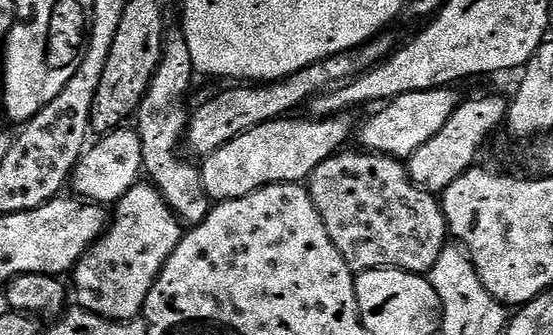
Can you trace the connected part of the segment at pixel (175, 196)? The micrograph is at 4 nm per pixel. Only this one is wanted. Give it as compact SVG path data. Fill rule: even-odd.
M184 35L171 36L164 41L161 61L151 78L151 86L143 102L137 107L135 131L143 146L144 175L161 191L161 197L182 225L192 226L203 223L207 218L211 201L203 186L200 167L192 159L189 161L177 156L177 151L183 148L183 137L189 126L191 108L190 105L185 105L185 99L189 96L195 69Z

